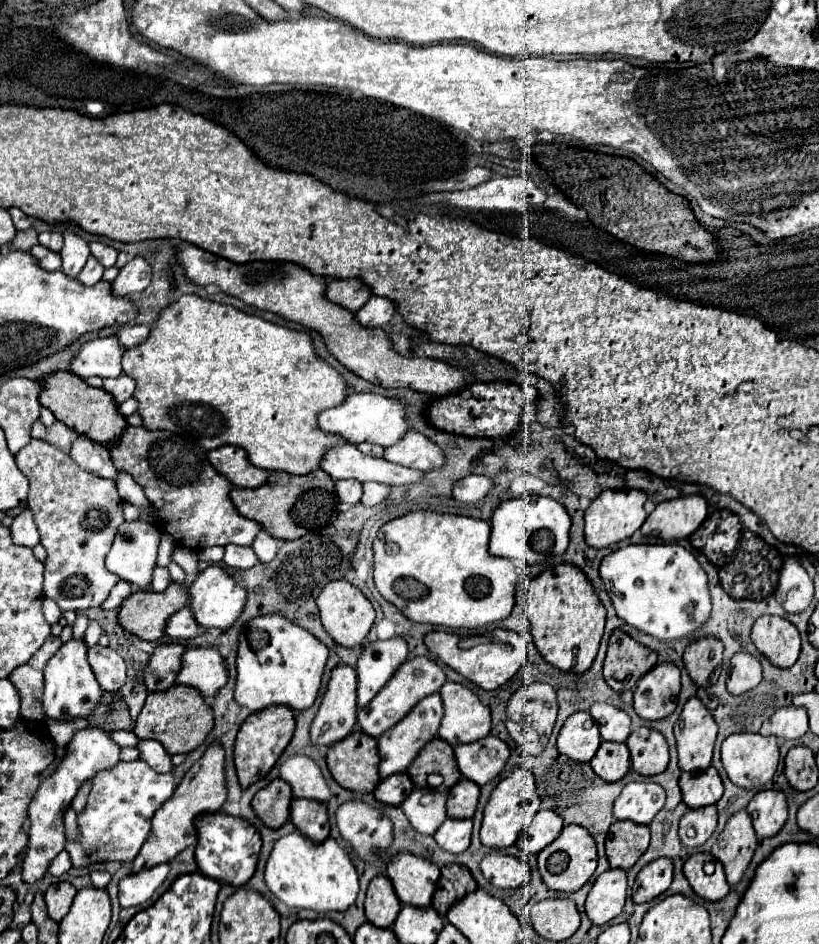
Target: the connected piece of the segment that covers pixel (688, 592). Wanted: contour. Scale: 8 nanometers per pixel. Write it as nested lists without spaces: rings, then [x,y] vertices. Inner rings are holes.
[[[626,545],[600,565],[600,579],[614,603],[616,615],[660,641],[680,639],[700,629],[712,611],[708,579],[692,553],[680,545]]]

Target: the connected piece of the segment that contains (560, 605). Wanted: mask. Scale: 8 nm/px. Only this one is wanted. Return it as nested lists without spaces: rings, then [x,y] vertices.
[[[556,565],[530,581],[524,601],[526,617],[532,623],[534,645],[544,661],[564,673],[586,673],[600,647],[606,611],[584,575],[580,575],[576,567]]]

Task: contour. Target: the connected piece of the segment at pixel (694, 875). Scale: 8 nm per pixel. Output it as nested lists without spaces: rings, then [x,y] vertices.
[[[694,853],[686,863],[684,863],[684,875],[694,889],[696,895],[708,899],[708,901],[720,901],[730,893],[730,887],[724,877],[722,865],[716,861],[716,871],[712,875],[706,875],[702,871],[704,863],[712,861],[710,853]]]

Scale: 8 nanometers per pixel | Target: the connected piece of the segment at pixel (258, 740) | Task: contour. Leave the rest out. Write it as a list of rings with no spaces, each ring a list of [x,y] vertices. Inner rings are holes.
[[[270,707],[268,711],[252,713],[244,721],[234,745],[234,765],[242,789],[248,789],[252,783],[260,781],[274,767],[274,763],[280,759],[282,751],[292,739],[294,725],[294,715],[292,711],[288,711],[288,707]]]

